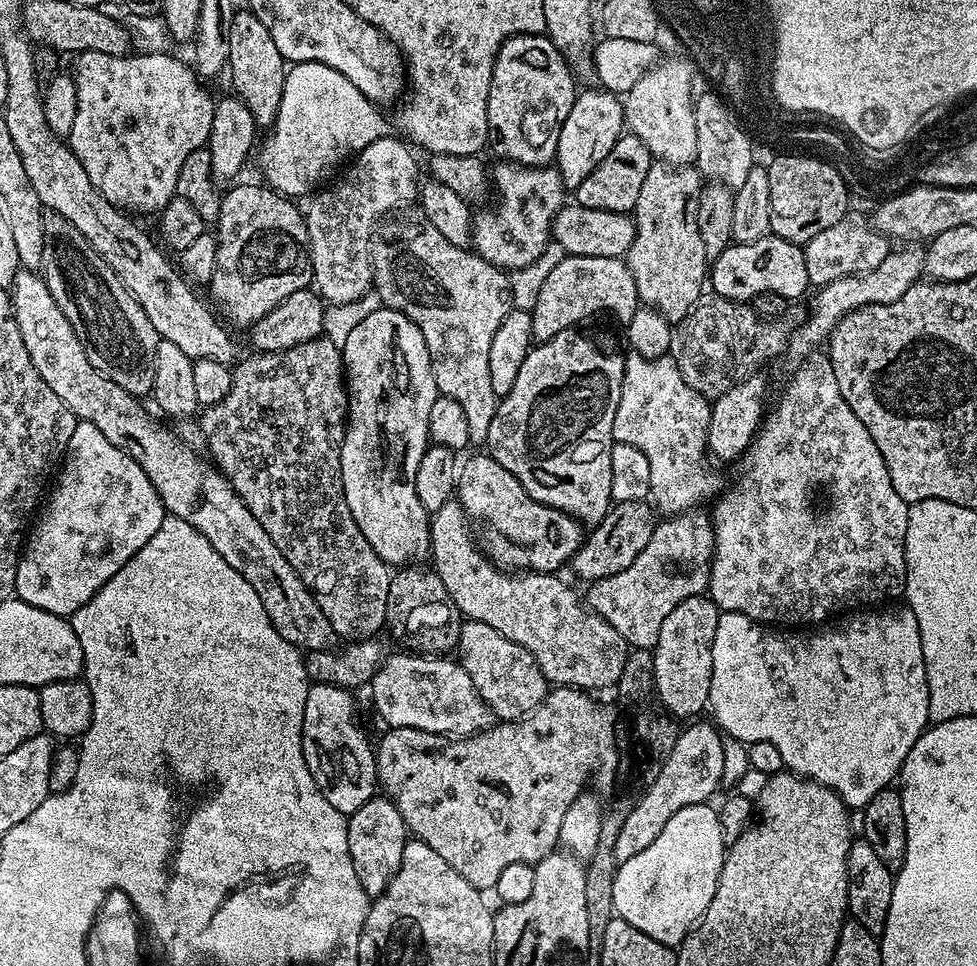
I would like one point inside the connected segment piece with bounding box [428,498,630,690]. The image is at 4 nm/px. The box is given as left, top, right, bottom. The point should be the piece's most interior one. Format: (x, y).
(575, 647)

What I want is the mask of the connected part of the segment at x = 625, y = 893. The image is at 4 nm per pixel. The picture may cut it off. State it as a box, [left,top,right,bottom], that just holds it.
[613,802,728,948]

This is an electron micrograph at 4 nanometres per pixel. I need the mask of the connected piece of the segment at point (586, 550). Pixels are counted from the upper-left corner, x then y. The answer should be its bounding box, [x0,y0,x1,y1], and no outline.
[570,500,658,582]

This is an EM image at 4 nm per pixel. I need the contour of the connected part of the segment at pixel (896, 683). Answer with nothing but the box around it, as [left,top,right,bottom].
[708,606,930,810]

